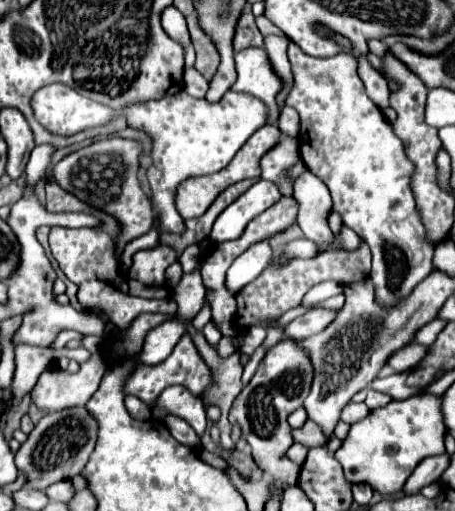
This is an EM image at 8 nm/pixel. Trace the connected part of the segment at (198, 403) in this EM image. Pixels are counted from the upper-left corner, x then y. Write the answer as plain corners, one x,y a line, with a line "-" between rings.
169,387
159,397
159,403
153,409
153,417
161,419
167,413
173,413
173,415
185,419
195,429
197,437
203,437
203,433
207,429
203,399
187,393
187,389
183,389
183,387

